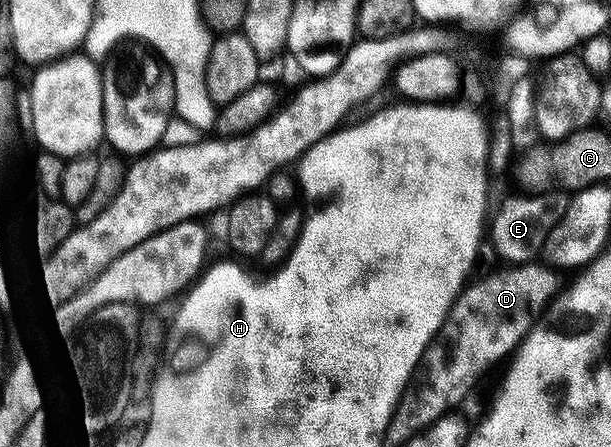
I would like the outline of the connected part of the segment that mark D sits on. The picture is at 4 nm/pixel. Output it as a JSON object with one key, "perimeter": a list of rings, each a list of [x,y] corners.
{"perimeter":[[[532,261],[503,270],[507,271],[495,271],[476,283],[468,282],[460,291],[441,329],[431,338],[431,344],[419,358],[419,366],[399,399],[403,407],[395,406],[391,420],[399,431],[419,427],[419,423],[427,419],[427,411],[423,411],[423,407],[454,412],[458,408],[455,406],[470,393],[475,378],[498,359],[511,355],[531,328],[542,320],[539,318],[550,305],[551,298],[560,294],[560,272],[550,265]]]}

